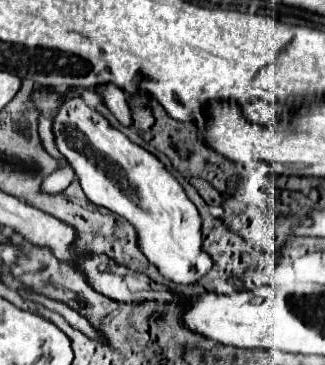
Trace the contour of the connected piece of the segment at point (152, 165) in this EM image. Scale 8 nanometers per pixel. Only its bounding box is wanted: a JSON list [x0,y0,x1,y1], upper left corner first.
[53,96,213,284]

